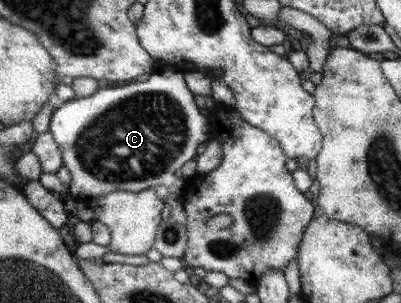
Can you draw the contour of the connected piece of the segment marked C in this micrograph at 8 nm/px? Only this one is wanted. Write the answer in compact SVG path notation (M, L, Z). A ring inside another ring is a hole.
M164 69L162 72L150 73L148 79L144 81L127 82L126 85L116 85L116 87L98 88L92 95L81 98L74 97L72 100L63 102L60 107L53 109L50 117L48 132L52 134L60 155L63 159L63 166L70 173L70 185L68 187L69 194L76 201L83 201L84 199L96 197L100 193L108 193L108 191L130 191L136 193L143 189L150 188L157 185L164 185L168 189L168 194L179 197L187 181L178 175L178 170L186 161L190 161L196 156L196 147L200 143L204 143L212 138L210 132L211 128L208 125L207 117L200 115L200 110L192 99L193 94L186 88L184 79L182 79L183 72L178 72L176 69Z

